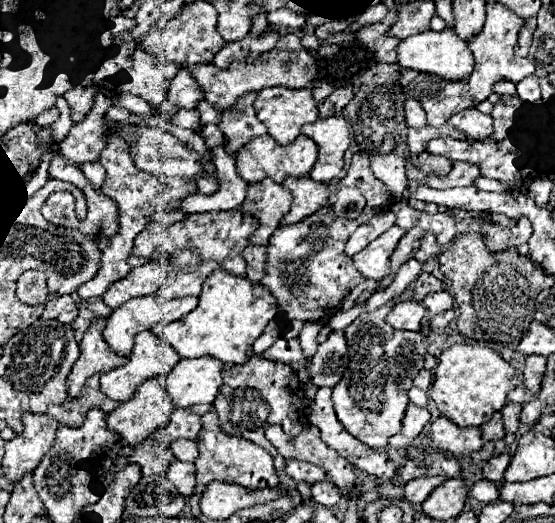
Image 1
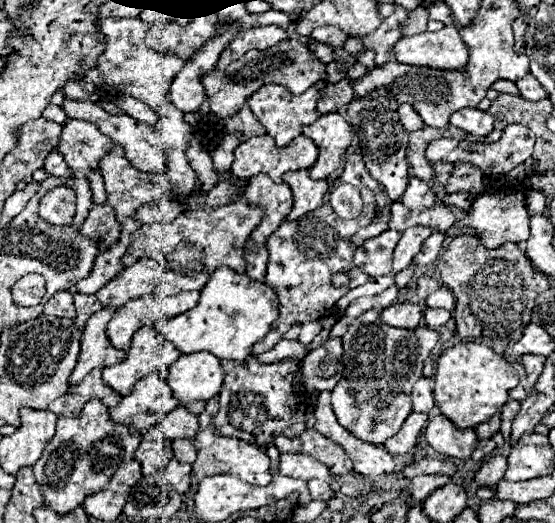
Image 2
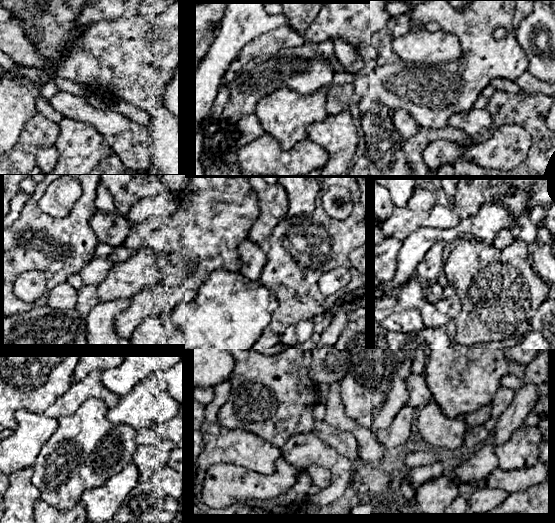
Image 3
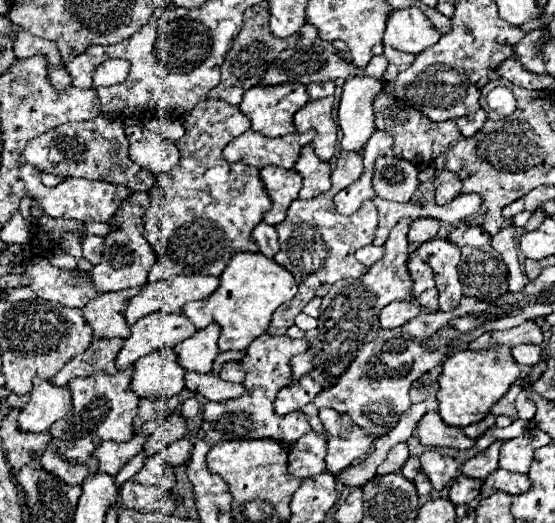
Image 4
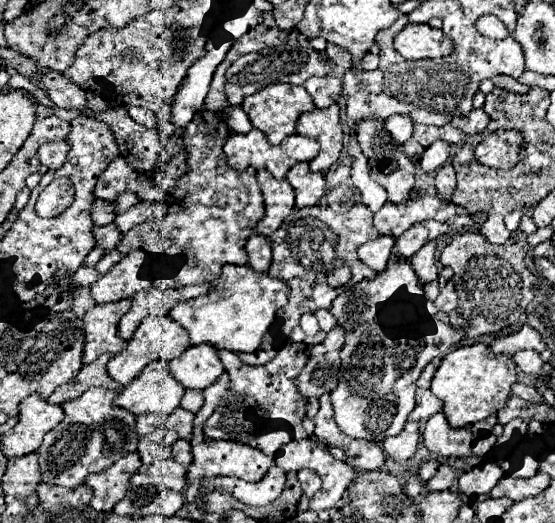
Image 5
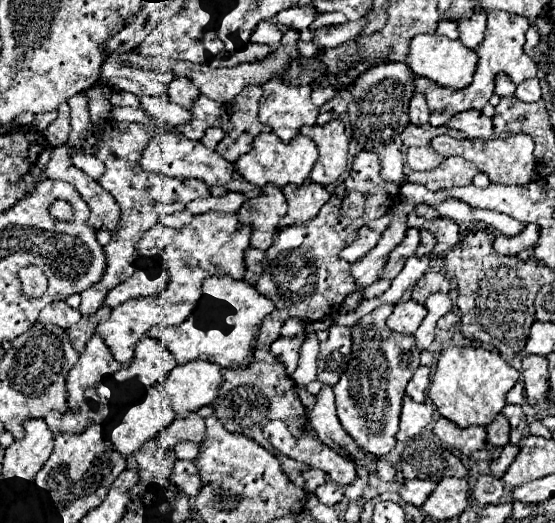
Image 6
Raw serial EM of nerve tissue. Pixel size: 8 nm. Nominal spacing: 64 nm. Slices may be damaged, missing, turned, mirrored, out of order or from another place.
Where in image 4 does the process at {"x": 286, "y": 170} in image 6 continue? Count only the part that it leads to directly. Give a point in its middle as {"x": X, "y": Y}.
{"x": 258, "y": 152}

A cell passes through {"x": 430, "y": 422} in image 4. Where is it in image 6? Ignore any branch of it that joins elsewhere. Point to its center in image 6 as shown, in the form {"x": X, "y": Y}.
{"x": 465, "y": 440}

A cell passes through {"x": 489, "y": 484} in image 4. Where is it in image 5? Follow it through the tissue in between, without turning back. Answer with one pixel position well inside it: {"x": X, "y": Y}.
{"x": 518, "y": 489}

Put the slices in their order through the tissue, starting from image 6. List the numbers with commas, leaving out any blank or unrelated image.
6, 1, 2, 3, 5, 4

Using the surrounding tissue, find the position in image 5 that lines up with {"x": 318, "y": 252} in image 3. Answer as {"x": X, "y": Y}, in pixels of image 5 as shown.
{"x": 324, "y": 249}

